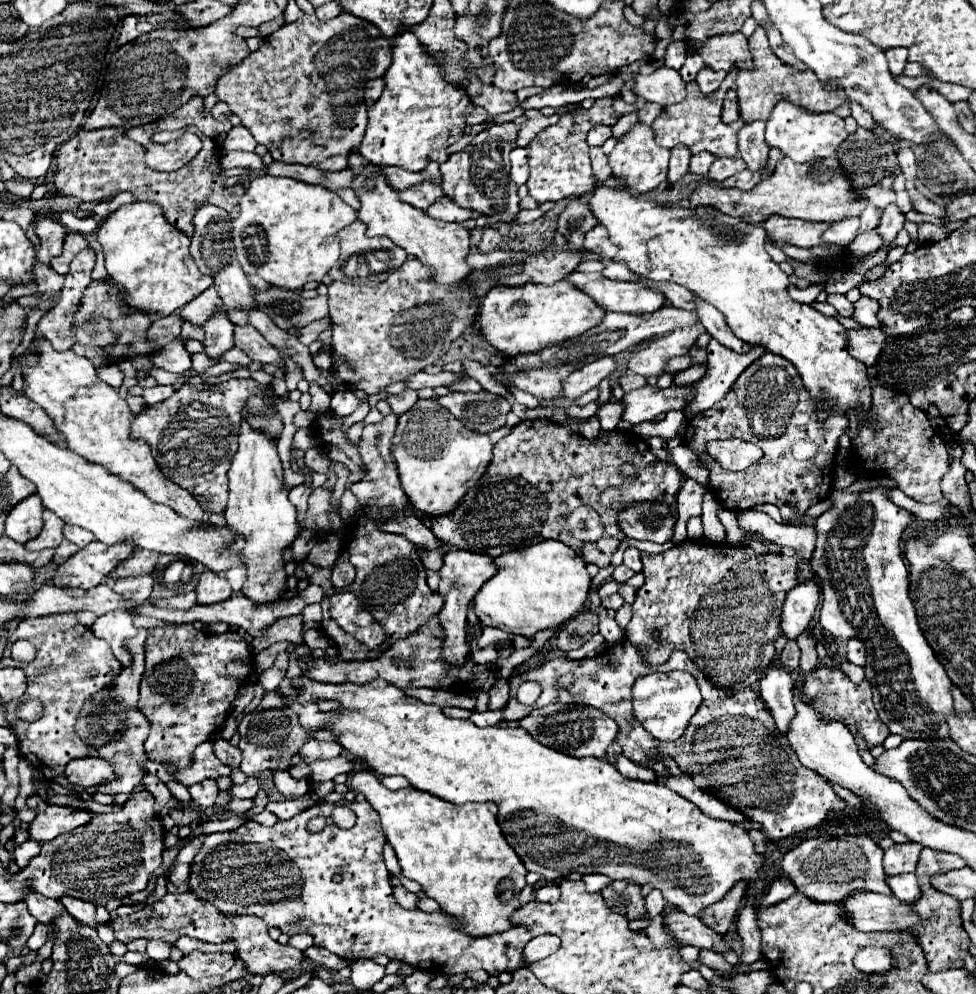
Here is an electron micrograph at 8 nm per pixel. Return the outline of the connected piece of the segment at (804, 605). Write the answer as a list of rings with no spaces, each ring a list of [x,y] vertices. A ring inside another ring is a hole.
[[[810,578],[788,592],[780,616],[782,620],[780,628],[788,640],[798,638],[806,630],[816,612],[818,600],[820,600],[820,588],[816,578]]]

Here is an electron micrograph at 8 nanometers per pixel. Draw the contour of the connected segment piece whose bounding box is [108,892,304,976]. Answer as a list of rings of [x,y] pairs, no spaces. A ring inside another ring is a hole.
[[[182,892],[182,894],[166,894],[162,900],[158,900],[152,906],[144,906],[142,910],[116,918],[108,922],[114,928],[114,934],[120,942],[128,944],[136,938],[160,938],[170,944],[178,936],[190,936],[190,938],[200,938],[204,942],[226,942],[226,940],[236,940],[238,950],[236,956],[244,962],[246,970],[256,974],[256,976],[266,976],[266,974],[282,974],[282,972],[300,972],[302,970],[302,960],[304,952],[298,948],[292,948],[290,944],[280,944],[270,938],[268,926],[264,924],[262,918],[258,916],[246,916],[246,914],[222,914],[214,904],[208,900],[198,900],[194,892]],[[162,928],[162,930],[154,930]]]

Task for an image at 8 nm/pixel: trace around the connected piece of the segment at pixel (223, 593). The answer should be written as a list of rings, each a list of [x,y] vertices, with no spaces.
[[[206,570],[196,586],[196,596],[198,604],[214,604],[214,602],[224,602],[232,596],[232,588],[226,578],[218,576],[216,572]]]

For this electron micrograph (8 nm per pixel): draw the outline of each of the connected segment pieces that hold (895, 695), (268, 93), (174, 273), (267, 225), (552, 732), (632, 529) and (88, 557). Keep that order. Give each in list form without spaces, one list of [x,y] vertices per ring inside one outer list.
[[[878,486],[870,492],[832,490],[828,500],[832,506],[816,518],[818,540],[810,560],[816,578],[822,580],[822,628],[836,638],[860,638],[866,644],[866,680],[872,684],[874,706],[878,710],[878,716],[890,728],[892,734],[918,740],[948,738],[948,726],[944,716],[954,712],[950,694],[952,682],[946,676],[942,664],[936,660],[920,630],[914,604],[908,598],[908,568],[902,560],[900,550],[902,532],[914,520],[914,514],[892,504],[886,498],[884,486]]]
[[[342,12],[334,20],[318,22],[314,14],[306,14],[266,36],[256,52],[222,72],[216,80],[214,94],[230,106],[232,114],[242,120],[258,144],[268,148],[274,160],[336,172],[346,168],[348,154],[360,146],[366,130],[368,116],[362,96],[364,86],[368,80],[384,76],[390,64],[390,38],[382,36],[368,20]]]
[[[158,204],[120,206],[100,224],[96,234],[110,278],[126,290],[126,302],[138,310],[168,316],[212,286],[212,278],[196,268],[188,252],[190,238],[166,222]]]
[[[264,174],[250,182],[246,194],[240,198],[240,216],[232,220],[232,242],[236,258],[246,274],[256,274],[278,288],[300,290],[310,280],[322,282],[340,256],[340,240],[336,234],[356,218],[356,210],[342,202],[342,198],[328,188],[318,184],[310,186],[294,178],[276,178]]]
[[[550,704],[540,710],[532,710],[526,718],[520,720],[520,726],[526,728],[540,744],[574,758],[586,758],[586,756],[604,758],[608,746],[618,736],[618,724],[612,718],[608,718],[604,712],[592,706],[576,706],[576,704]]]
[[[640,502],[624,508],[618,514],[618,524],[628,538],[668,542],[674,532],[674,512],[660,502]]]
[[[90,542],[58,566],[54,574],[54,584],[72,588],[98,586],[102,578],[110,574],[120,560],[132,556],[134,550],[136,548],[132,544],[106,546],[102,542]]]

